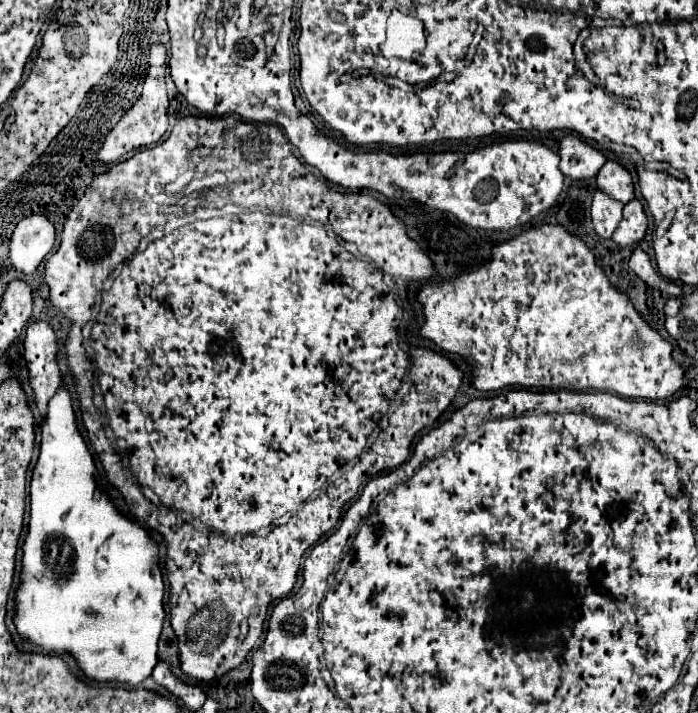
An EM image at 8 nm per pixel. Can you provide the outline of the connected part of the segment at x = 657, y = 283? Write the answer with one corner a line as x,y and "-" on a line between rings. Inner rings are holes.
636,247
636,249
632,251
630,269
634,269
634,273
636,273
646,285
650,285
650,287
654,287
654,289
658,289
658,291
664,291
664,293
668,293
668,295
672,295
672,297
682,295
682,289
680,289
678,283
668,281
668,279
664,279
662,275
658,275
658,273
654,271
654,267
652,267
652,263
650,263
650,257
648,257
646,251
642,251
640,247

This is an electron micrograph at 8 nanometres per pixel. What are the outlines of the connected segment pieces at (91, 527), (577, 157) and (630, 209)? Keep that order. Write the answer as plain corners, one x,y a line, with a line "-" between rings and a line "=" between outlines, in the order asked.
66,385
58,387
58,393
48,401
48,411
46,411
46,419
42,425
42,443
40,443
40,457
34,465
32,471
32,481
30,481
30,523
28,523
28,535
24,539
24,555
22,555
22,583
18,587
16,593
16,615
14,615
14,623
16,629
22,637
34,641
36,645
40,645
46,653
56,653
56,651
68,651
74,655
74,659
78,661
80,669
90,677
90,679
98,679
98,681
126,681
134,687
138,687
154,669
156,661
158,661
158,637
164,625
164,579
162,579
162,571
158,565
158,543
150,537
150,533
140,527
136,521
132,521
130,517
126,517
124,513
120,513
116,509
116,505
112,503
110,495
98,489
96,483
96,465
92,459
92,453
84,441
84,437
78,431
76,425
76,413
72,407
72,397
66,389
=
566,135
560,141
560,157
560,169
572,179
590,179
606,163
606,155
600,149
574,135
=
632,199
624,205
624,217
616,227
612,241
618,245
636,245
646,235
646,213
638,199

